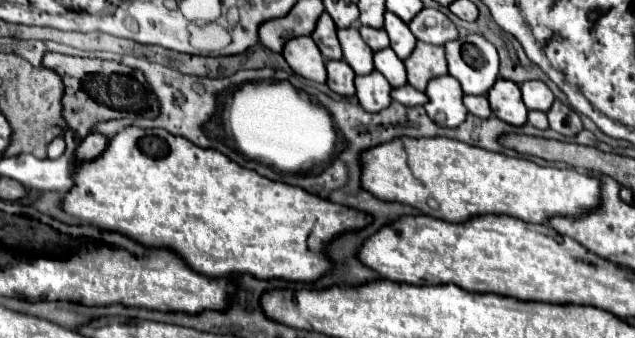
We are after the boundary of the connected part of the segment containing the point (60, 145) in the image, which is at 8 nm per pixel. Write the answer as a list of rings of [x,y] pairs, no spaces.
[[[62,137],[54,139],[47,147],[47,156],[50,159],[59,158],[64,154],[66,149],[65,141]]]

